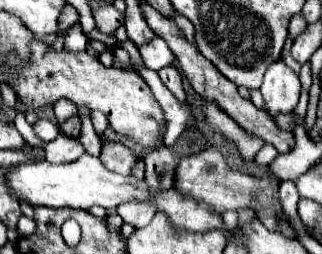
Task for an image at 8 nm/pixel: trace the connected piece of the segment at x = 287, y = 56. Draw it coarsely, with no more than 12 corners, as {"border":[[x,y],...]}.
{"border":[[292,39],[283,47],[283,61],[299,75],[301,64],[291,57]]}

